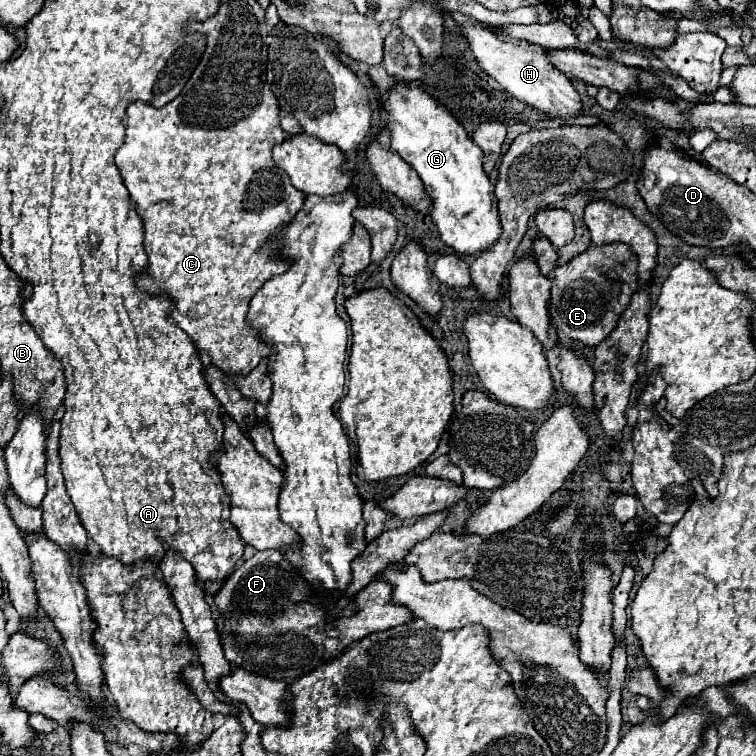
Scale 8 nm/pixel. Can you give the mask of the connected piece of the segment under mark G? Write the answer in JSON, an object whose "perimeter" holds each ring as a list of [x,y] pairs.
{"perimeter":[[[396,81],[388,95],[382,99],[382,109],[388,113],[386,129],[390,131],[390,147],[396,151],[422,179],[426,195],[430,197],[430,217],[436,223],[440,237],[446,245],[454,247],[460,255],[472,255],[492,245],[494,239],[500,237],[498,225],[498,207],[494,197],[494,185],[482,169],[482,149],[474,145],[468,137],[466,129],[458,123],[458,119],[446,109],[446,105],[438,103],[432,95],[428,95],[422,87],[412,87],[408,81]]]}

